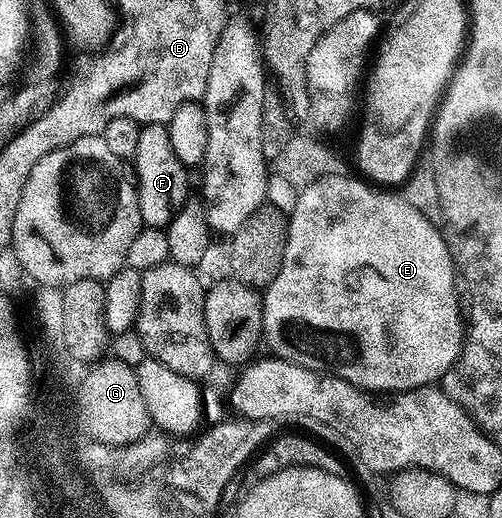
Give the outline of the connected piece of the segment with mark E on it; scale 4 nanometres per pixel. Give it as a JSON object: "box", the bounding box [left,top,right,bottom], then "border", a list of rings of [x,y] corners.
{"box":[263,174,466,393],"border":[[[351,174],[342,176],[322,176],[313,180],[297,194],[294,209],[288,215],[288,236],[286,237],[286,253],[282,257],[282,269],[278,269],[278,277],[274,277],[274,281],[263,292],[264,300],[264,338],[263,342],[268,343],[268,347],[273,356],[277,359],[284,359],[286,362],[296,363],[302,367],[308,367],[311,371],[320,371],[323,369],[327,374],[336,375],[340,379],[345,379],[350,385],[362,388],[363,391],[373,393],[395,393],[398,391],[413,391],[416,387],[426,387],[436,385],[443,380],[444,374],[447,373],[452,366],[456,364],[456,358],[460,355],[460,349],[464,345],[464,336],[466,334],[466,323],[462,318],[462,299],[456,296],[455,283],[458,283],[458,272],[453,264],[452,255],[448,251],[448,246],[444,240],[443,234],[435,222],[429,216],[423,215],[418,209],[414,209],[414,205],[410,205],[405,201],[403,194],[393,193],[388,189],[381,189],[376,185],[369,185],[363,178],[355,177],[352,179]]]}

